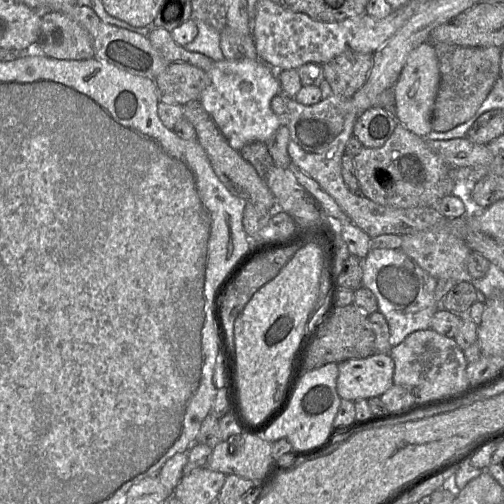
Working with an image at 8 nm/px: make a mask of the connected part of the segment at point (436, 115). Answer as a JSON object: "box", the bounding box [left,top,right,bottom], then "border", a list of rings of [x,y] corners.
{"box":[431,42,500,132],"border":[[[441,42],[432,45],[440,71],[440,83],[431,117],[432,131],[447,132],[468,121],[487,98],[500,77],[500,48],[461,47]]]}

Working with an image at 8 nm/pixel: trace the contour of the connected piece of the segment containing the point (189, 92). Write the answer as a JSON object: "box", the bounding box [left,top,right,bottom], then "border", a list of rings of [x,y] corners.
{"box":[154,62,210,106],"border":[[[173,62],[169,63],[154,82],[161,100],[183,106],[191,101],[199,101],[202,91],[210,84],[210,78],[199,67]]]}

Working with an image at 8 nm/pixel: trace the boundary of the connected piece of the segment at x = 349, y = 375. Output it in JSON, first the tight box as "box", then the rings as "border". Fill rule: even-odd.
{"box":[337,354,395,401],"border":[[[375,354],[338,363],[337,392],[341,399],[355,401],[380,397],[394,385],[395,363],[390,354]]]}

